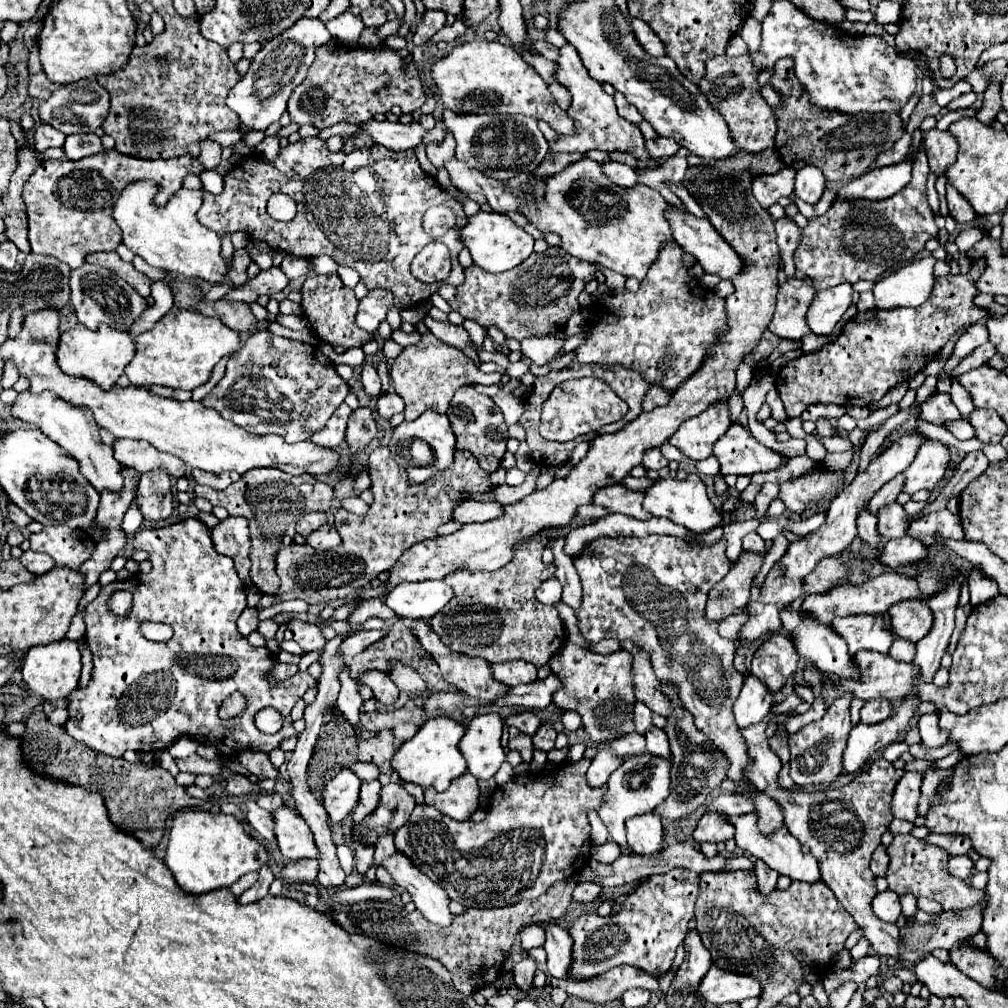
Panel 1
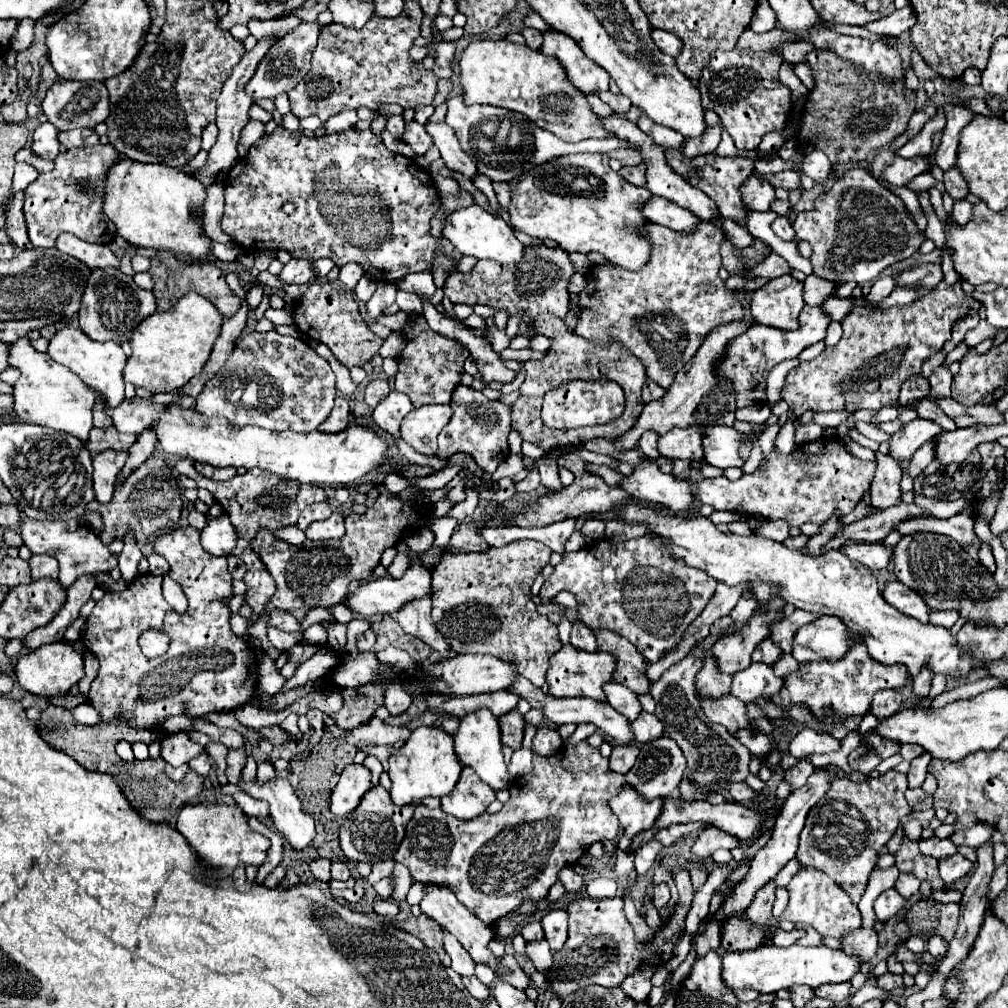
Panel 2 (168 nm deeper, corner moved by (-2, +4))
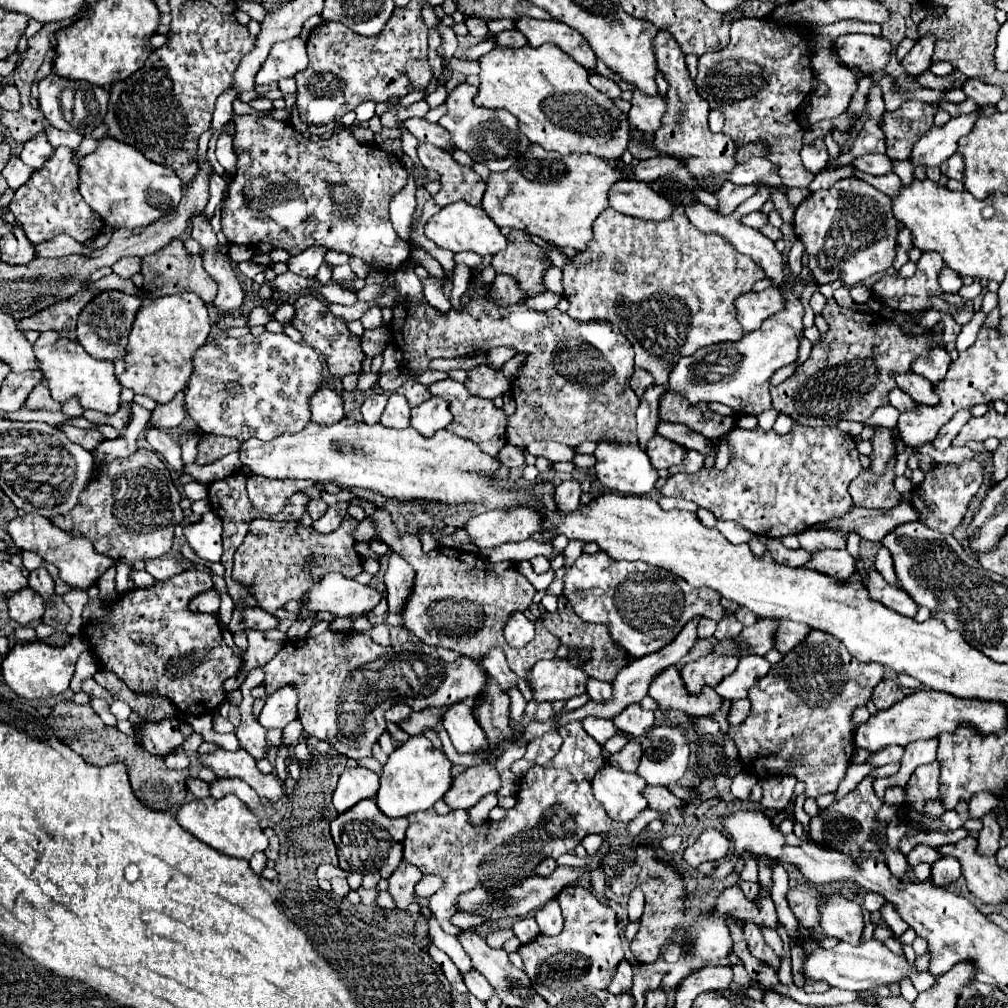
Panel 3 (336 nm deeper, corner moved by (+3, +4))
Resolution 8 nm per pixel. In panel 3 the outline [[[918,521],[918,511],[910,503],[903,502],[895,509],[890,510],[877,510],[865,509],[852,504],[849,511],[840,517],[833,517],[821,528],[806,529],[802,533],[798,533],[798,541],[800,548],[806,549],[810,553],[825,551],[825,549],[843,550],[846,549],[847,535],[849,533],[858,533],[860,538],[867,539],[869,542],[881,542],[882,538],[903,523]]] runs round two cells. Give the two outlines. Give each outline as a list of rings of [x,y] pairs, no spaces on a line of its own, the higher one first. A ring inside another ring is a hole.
[[[903,502],[895,509],[865,509],[852,504],[849,511],[840,517],[833,517],[821,525],[826,530],[840,531],[844,535],[858,533],[869,542],[881,542],[882,538],[903,523],[918,521],[918,511],[910,503]]]
[[[825,528],[806,529],[798,533],[800,548],[810,553],[825,551],[825,549],[843,550],[846,549],[847,536],[840,531],[826,530]]]

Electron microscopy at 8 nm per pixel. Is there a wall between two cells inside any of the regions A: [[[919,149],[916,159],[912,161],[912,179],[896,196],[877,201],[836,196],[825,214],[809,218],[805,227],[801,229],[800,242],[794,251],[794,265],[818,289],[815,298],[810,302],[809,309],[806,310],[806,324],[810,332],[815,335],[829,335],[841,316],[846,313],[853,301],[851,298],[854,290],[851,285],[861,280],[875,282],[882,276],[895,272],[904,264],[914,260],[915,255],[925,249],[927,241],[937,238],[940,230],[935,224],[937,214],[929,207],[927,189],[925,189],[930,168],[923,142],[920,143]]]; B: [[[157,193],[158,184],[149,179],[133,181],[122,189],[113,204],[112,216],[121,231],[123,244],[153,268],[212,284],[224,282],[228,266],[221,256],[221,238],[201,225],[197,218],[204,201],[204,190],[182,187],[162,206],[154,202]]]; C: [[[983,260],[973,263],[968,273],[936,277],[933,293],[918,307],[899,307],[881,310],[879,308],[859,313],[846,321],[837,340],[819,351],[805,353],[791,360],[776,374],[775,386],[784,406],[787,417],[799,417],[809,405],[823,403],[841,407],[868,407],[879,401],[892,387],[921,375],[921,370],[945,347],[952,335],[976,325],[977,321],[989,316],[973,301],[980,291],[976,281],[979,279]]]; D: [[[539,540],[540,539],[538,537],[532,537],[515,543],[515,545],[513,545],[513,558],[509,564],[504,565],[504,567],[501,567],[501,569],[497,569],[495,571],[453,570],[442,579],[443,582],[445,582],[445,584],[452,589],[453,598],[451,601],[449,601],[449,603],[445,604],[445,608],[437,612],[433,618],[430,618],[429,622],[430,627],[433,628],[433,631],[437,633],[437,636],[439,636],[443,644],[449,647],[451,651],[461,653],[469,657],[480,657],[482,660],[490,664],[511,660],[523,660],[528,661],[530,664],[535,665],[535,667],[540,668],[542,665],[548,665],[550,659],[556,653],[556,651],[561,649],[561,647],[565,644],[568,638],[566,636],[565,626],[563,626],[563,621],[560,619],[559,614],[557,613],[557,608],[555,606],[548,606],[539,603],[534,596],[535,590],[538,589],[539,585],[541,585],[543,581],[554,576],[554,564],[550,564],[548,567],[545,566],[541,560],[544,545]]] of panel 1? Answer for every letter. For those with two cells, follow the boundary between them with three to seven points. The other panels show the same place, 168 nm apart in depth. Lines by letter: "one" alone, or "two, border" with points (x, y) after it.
A: two, border (850, 285), (848, 283), (839, 283), (818, 291)
B: one
C: one
D: one

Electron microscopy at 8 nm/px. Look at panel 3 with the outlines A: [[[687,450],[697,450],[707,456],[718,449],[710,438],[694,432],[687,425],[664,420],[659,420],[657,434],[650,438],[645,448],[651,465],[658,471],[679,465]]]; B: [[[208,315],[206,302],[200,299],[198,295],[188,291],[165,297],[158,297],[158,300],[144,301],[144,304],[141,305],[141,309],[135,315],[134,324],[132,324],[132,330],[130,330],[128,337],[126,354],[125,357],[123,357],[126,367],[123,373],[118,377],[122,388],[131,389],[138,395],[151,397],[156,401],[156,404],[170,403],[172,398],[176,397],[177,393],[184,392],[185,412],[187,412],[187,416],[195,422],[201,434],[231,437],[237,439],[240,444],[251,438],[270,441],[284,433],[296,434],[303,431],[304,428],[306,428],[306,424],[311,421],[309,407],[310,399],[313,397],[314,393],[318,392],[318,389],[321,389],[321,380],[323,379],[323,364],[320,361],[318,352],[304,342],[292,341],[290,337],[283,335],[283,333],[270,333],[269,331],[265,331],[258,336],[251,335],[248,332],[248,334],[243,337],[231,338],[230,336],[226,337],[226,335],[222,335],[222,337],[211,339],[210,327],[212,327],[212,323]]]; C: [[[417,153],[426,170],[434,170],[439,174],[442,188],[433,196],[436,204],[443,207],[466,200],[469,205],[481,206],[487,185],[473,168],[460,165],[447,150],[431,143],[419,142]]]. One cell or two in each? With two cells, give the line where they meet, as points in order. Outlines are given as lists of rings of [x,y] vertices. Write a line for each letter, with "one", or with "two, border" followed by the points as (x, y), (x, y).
A: two, border (657, 434), (676, 442), (686, 450)
B: two, border (210, 338), (192, 355), (191, 374), (184, 392)
C: one

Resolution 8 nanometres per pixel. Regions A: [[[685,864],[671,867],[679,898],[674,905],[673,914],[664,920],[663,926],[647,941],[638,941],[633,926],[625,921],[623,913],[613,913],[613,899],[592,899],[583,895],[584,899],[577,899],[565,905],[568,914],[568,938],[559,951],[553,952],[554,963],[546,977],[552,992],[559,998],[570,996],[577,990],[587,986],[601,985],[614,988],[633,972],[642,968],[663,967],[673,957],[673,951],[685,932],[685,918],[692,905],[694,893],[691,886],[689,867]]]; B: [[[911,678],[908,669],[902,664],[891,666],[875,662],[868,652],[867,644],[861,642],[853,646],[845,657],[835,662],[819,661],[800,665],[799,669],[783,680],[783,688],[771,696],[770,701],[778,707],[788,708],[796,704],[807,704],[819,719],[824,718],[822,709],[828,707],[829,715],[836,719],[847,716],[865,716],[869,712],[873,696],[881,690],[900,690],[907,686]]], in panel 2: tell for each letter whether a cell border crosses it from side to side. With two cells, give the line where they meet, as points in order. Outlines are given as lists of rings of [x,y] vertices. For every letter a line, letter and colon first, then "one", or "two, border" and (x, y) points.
A: one
B: one

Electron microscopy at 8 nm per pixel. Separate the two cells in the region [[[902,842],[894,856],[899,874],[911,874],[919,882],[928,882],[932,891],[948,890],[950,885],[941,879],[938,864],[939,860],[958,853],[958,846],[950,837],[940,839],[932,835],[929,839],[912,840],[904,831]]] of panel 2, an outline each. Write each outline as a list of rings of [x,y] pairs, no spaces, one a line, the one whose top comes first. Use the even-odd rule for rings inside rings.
[[[906,832],[903,833],[901,846],[895,853],[894,861],[899,874],[907,873],[917,877],[919,882],[931,884],[932,891],[946,891],[948,884],[941,879],[939,873],[939,860],[920,853],[918,840],[909,839]]]
[[[932,835],[929,839],[921,838],[918,842],[920,853],[928,857],[935,857],[936,860],[942,860],[958,853],[958,846],[951,841],[950,837],[940,839]]]

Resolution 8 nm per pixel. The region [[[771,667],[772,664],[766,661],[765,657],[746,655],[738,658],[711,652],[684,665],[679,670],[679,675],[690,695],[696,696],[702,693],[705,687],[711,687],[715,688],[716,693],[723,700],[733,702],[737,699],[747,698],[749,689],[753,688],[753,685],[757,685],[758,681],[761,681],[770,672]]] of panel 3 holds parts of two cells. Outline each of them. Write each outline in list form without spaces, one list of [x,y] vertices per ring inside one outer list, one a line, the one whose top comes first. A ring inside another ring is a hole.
[[[711,652],[688,663],[679,670],[680,678],[690,695],[702,693],[705,687],[715,688],[738,666],[738,657]]]
[[[754,655],[740,656],[738,666],[715,687],[723,700],[731,701],[748,697],[749,689],[757,685],[768,672],[772,664],[765,657]]]

